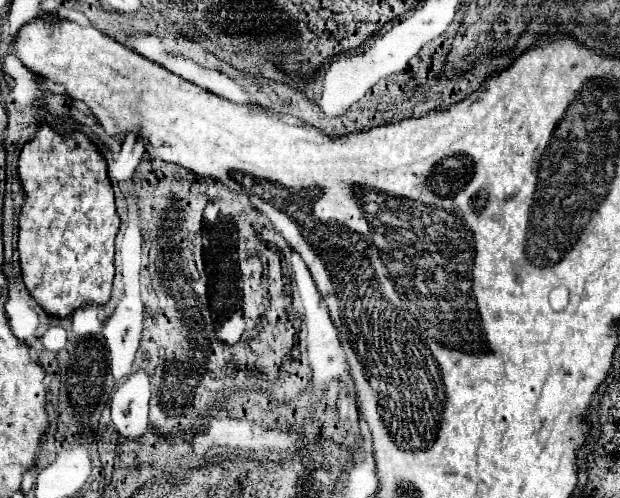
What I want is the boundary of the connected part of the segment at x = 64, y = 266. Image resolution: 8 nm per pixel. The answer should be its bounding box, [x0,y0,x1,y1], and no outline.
[18,124,120,318]

